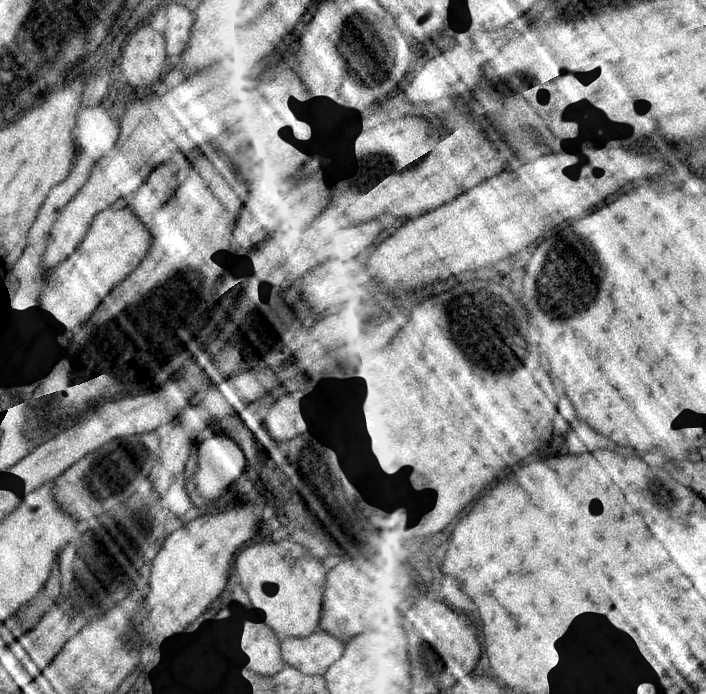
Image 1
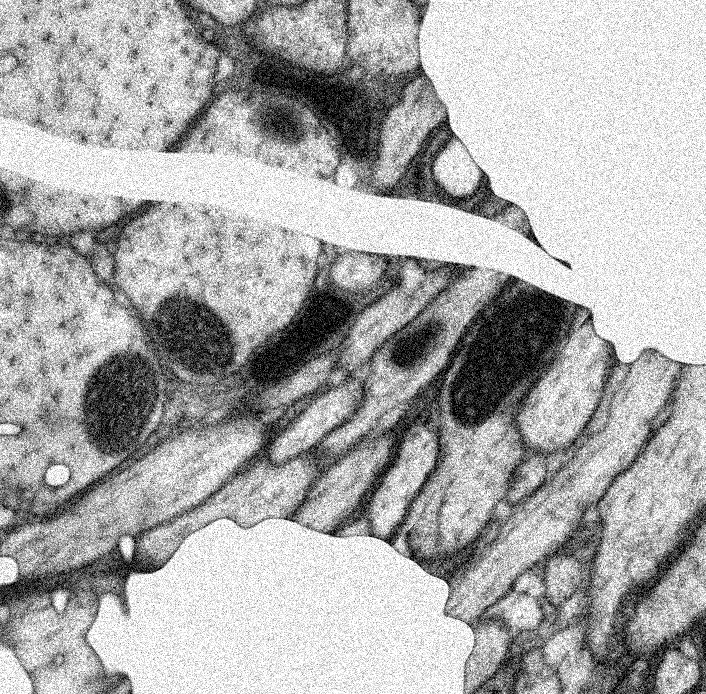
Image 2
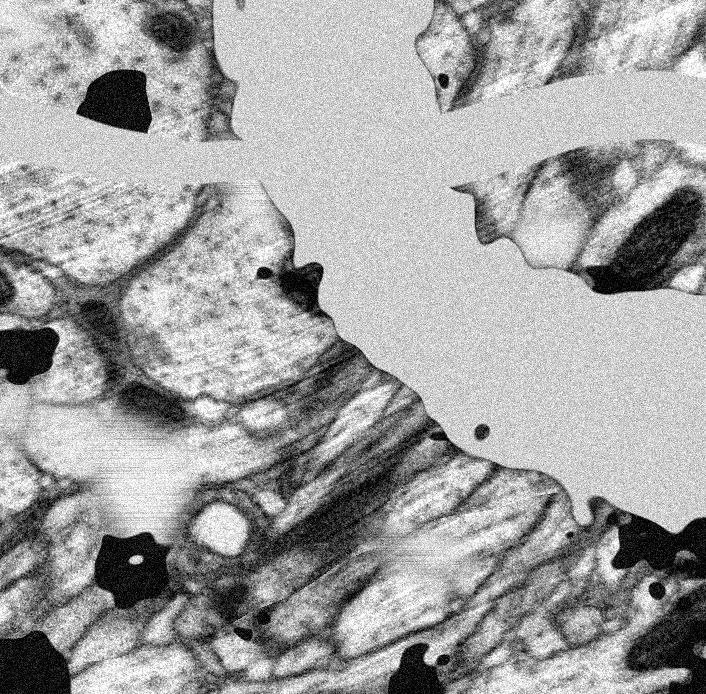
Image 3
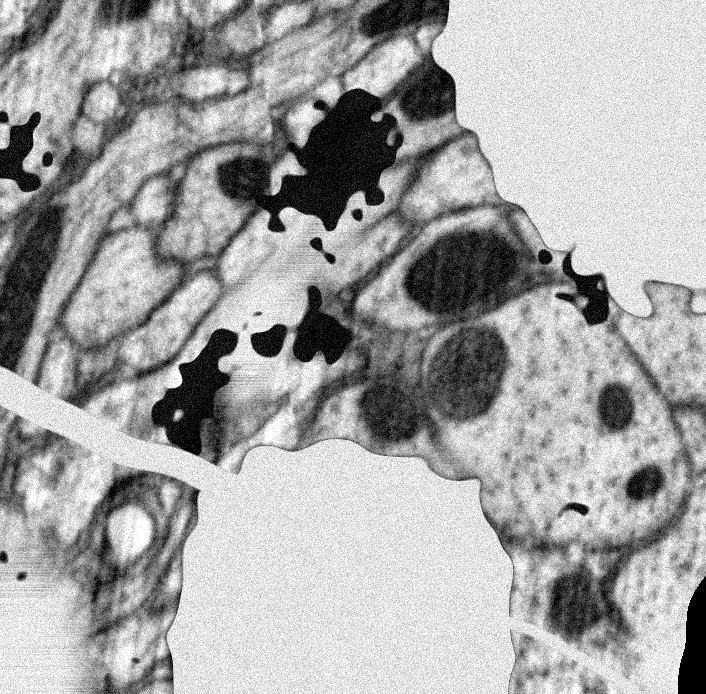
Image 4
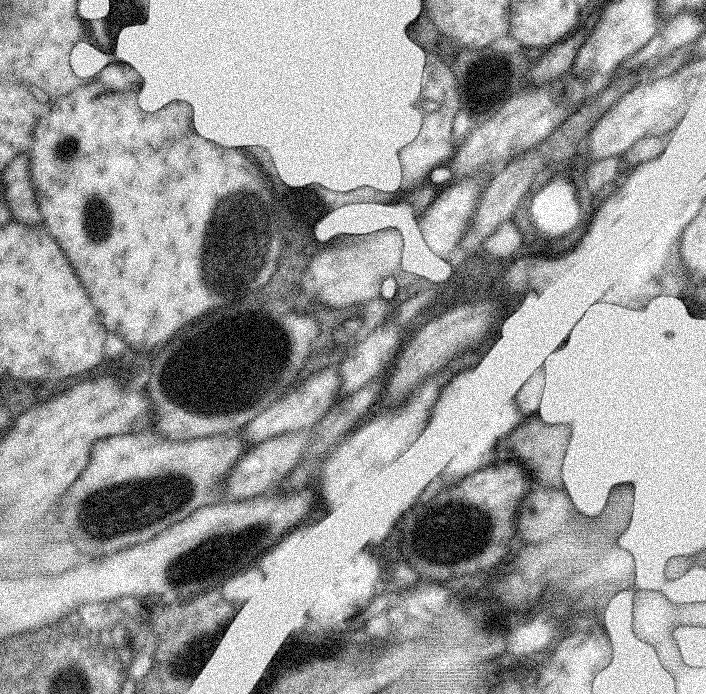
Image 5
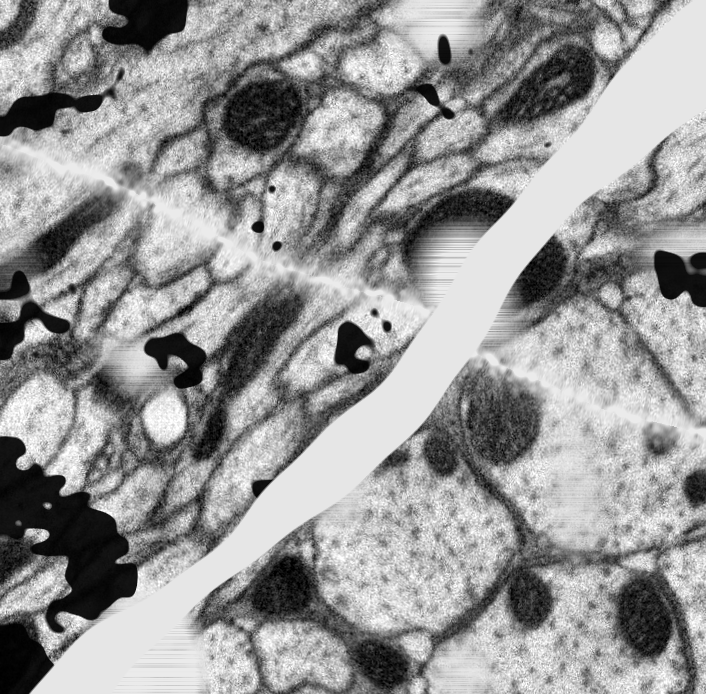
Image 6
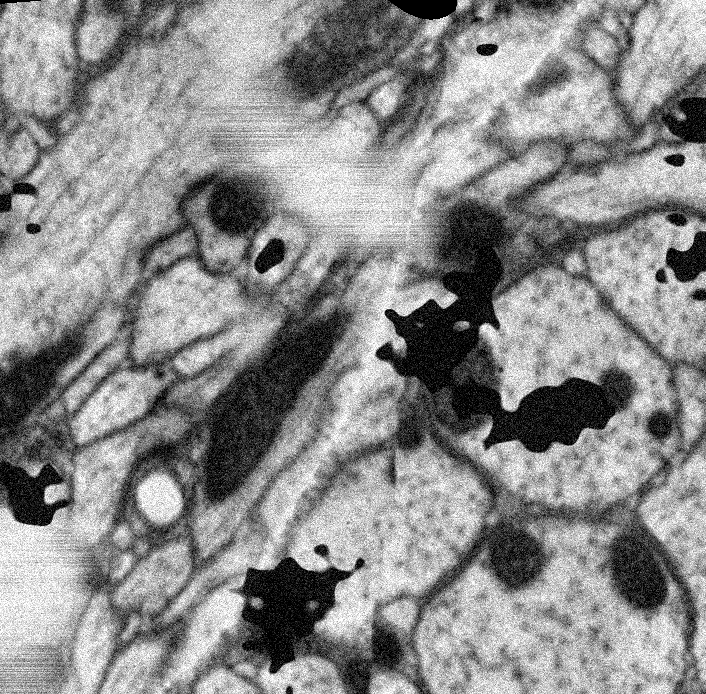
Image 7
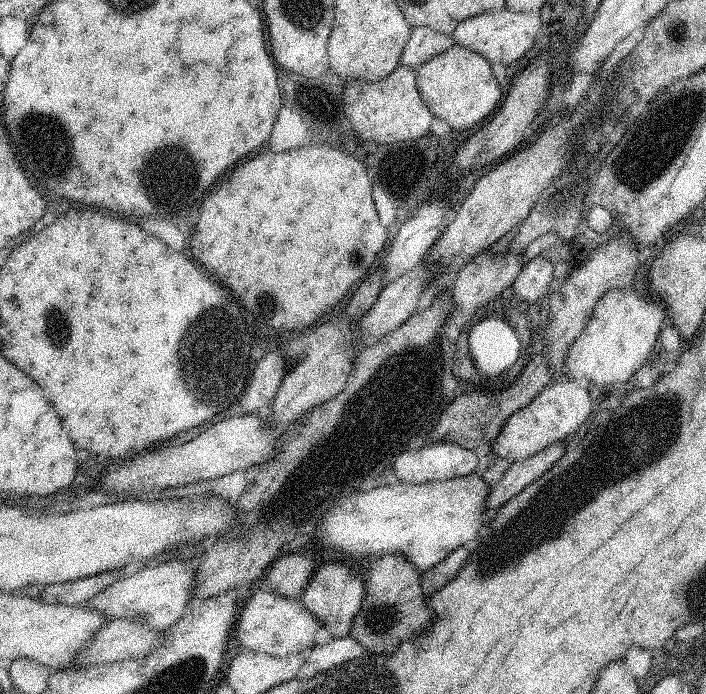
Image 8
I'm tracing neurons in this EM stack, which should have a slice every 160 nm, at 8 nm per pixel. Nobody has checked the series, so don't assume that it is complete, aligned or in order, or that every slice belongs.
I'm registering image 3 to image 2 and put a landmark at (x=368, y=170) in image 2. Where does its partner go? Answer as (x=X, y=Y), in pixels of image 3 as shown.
(x=204, y=434)

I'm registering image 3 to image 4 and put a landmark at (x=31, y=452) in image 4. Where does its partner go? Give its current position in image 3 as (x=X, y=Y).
(x=273, y=647)

